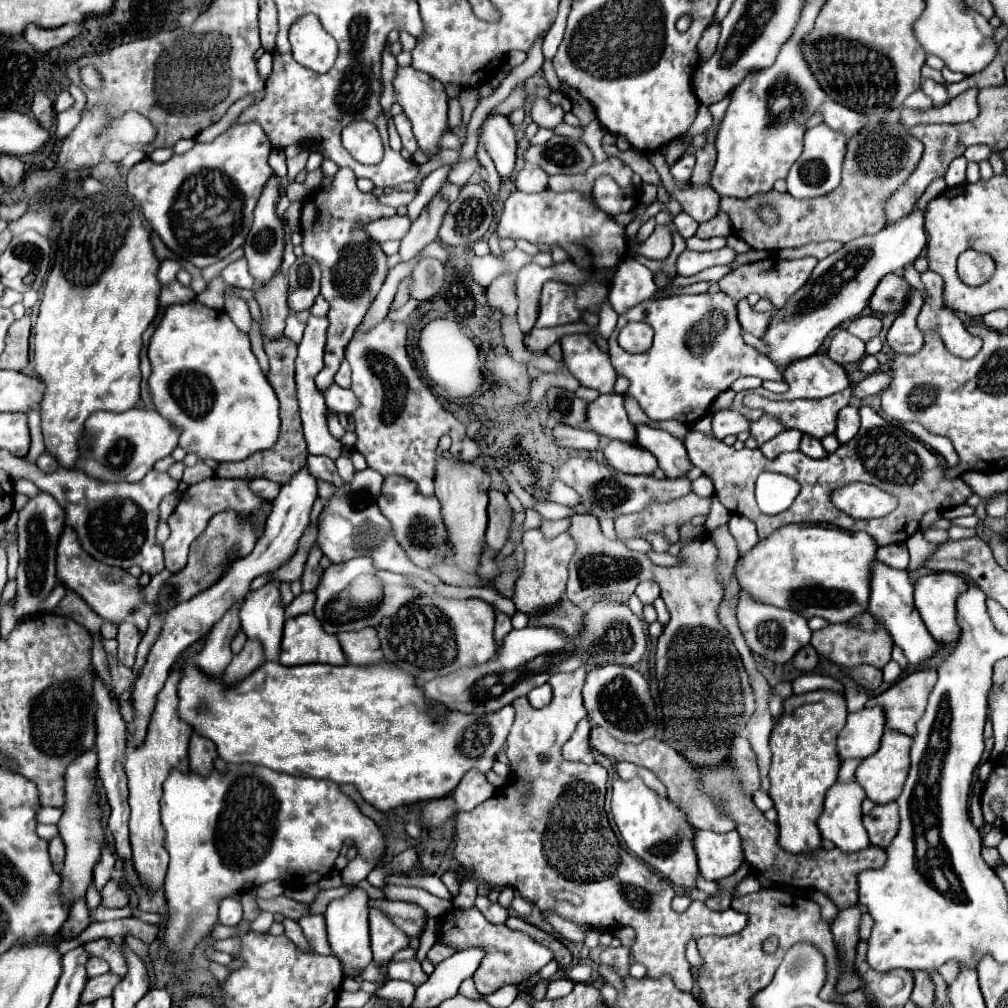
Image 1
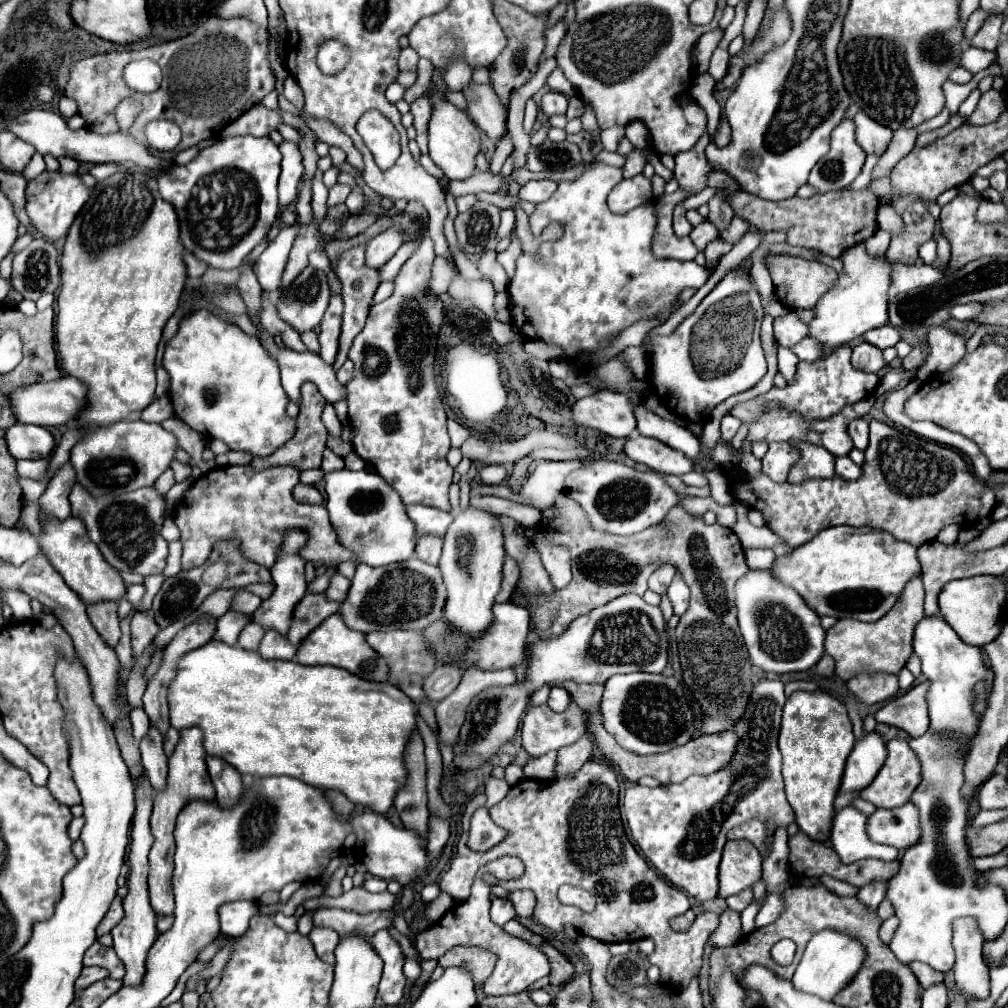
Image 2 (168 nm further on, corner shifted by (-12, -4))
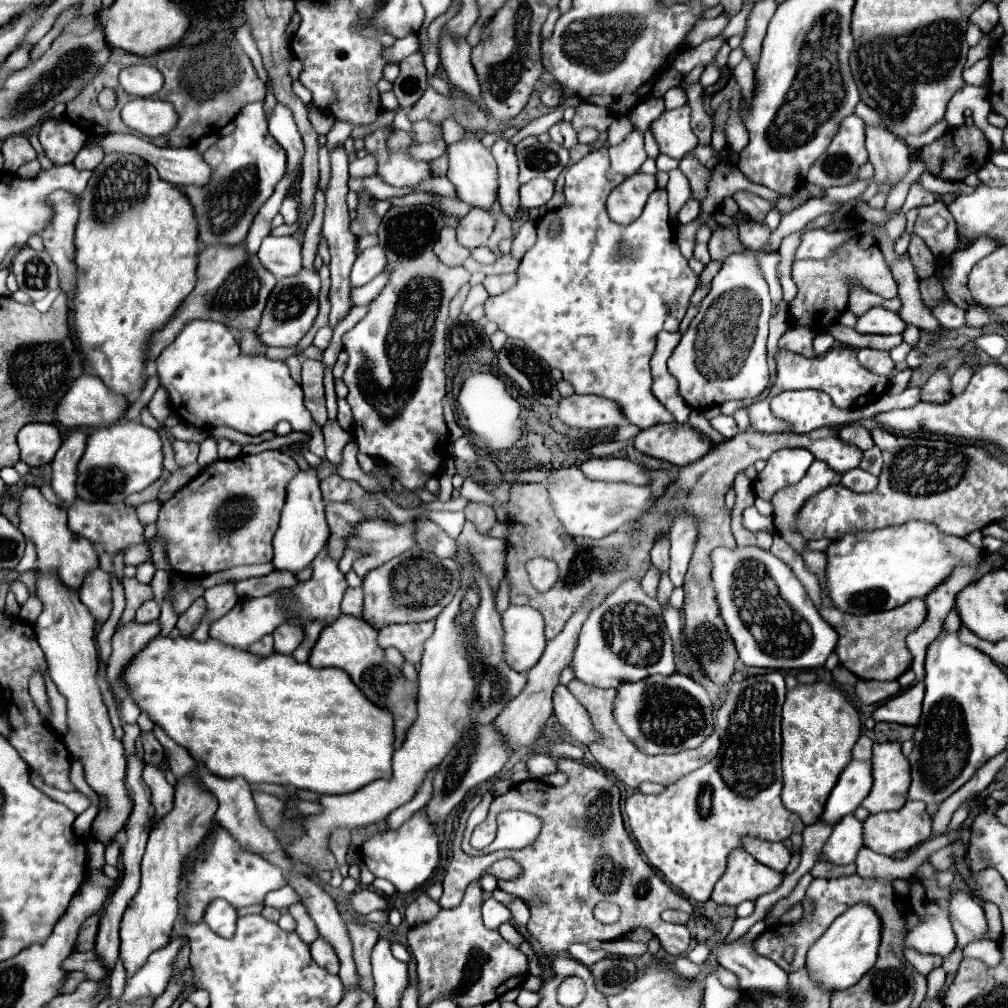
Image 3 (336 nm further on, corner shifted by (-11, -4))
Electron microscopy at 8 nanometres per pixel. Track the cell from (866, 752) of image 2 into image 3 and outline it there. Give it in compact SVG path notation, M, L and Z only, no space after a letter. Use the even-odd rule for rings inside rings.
M853 760L839 776L829 800L825 804L823 820L829 824L839 822L843 816L855 812L855 808L863 802L873 786L871 760Z

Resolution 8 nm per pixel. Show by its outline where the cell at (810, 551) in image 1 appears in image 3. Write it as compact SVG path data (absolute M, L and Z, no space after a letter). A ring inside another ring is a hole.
M907 522L899 526L887 526L879 530L865 532L849 532L829 544L825 550L827 566L825 566L825 590L831 598L833 606L849 612L849 614L869 614L891 610L903 606L911 598L927 596L937 584L941 584L951 570L963 560L965 564L975 564L975 560L983 554L983 550L973 548L969 542L957 536L941 534L933 524L927 522Z

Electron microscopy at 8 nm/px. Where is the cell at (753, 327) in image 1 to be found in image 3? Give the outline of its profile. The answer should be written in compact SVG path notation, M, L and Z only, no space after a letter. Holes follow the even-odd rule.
M793 324L781 336L779 348L789 350L789 352L797 352L797 354L803 354L807 358L813 358L813 348L811 348L813 338L815 338L815 332L811 332L811 328L803 328L803 326L795 326Z

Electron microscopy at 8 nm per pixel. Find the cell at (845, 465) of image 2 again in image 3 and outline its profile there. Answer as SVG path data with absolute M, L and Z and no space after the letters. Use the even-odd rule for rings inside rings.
M853 468L851 472L843 474L841 484L853 492L871 492L877 486L877 476L871 476L869 472L863 472L861 468Z

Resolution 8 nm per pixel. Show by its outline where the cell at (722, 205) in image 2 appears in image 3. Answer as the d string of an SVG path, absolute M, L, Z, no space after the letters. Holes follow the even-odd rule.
M719 226L709 238L709 252L713 260L723 262L733 252L743 252L737 238L737 226Z

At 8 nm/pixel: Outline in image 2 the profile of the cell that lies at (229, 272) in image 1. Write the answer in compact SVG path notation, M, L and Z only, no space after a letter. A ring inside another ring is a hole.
M297 223L294 226L282 228L280 234L268 244L268 248L256 260L254 272L256 272L264 292L272 292L272 290L280 288L282 272L284 272L284 266L288 262L288 254L290 254L290 248L294 244L296 232L298 232Z

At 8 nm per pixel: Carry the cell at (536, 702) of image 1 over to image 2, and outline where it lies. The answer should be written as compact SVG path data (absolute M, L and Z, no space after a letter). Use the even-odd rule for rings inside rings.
M554 686L550 692L550 698L548 698L548 706L554 712L564 712L570 706L570 700L572 700L570 694L562 686Z

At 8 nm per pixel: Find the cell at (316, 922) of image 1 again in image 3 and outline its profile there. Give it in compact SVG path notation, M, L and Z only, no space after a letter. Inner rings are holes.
M321 936L311 944L311 956L327 972L339 972L339 958L335 956L335 948L331 948L331 944L327 944L327 940L323 940Z

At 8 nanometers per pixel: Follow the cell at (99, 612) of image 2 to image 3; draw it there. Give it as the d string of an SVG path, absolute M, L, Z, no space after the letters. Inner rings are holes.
M101 568L87 574L79 598L93 612L95 622L105 624L111 614L111 576Z

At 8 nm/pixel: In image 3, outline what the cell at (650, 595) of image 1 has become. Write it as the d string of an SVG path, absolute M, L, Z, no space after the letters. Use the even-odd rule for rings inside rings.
M659 536L655 540L655 546L651 550L651 564L661 572L669 572L669 540L665 536Z

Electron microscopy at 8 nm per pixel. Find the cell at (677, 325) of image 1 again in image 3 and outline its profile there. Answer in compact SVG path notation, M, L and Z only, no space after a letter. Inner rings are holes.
M811 198L801 208L783 216L779 228L771 234L767 248L745 250L727 256L711 284L709 294L699 304L697 316L667 360L667 370L677 380L677 392L687 402L687 406L695 410L709 410L727 400L753 398L767 388L769 368L765 344L769 334L767 322L771 316L771 298L757 256L777 250L787 234L801 232L817 216L833 214L841 206L843 204L835 204L827 198Z

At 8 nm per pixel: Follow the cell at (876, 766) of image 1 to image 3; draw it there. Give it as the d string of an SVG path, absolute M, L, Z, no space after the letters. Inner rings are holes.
M899 742L873 746L873 788L863 800L863 808L871 814L899 810L907 802L911 784L909 760L901 752Z

